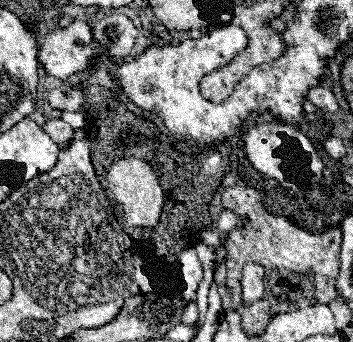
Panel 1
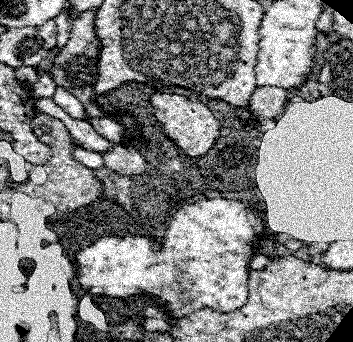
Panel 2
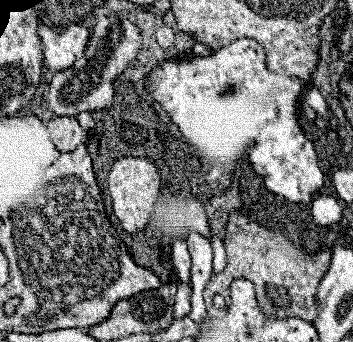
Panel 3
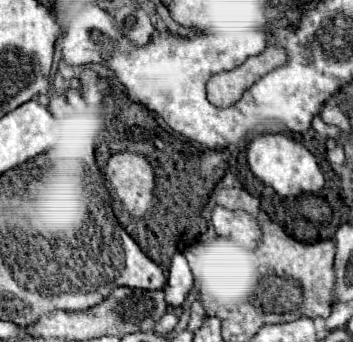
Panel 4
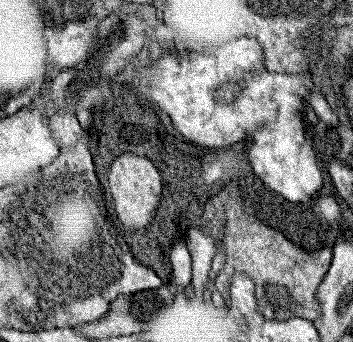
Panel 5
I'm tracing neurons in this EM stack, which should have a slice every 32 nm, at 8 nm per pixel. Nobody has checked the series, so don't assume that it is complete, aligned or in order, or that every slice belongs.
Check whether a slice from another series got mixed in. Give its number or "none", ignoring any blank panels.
none

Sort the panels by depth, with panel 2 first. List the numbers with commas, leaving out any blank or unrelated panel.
2, 3, 5, 1, 4

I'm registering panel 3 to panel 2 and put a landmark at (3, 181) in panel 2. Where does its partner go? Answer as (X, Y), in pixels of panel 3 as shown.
(286, 306)

